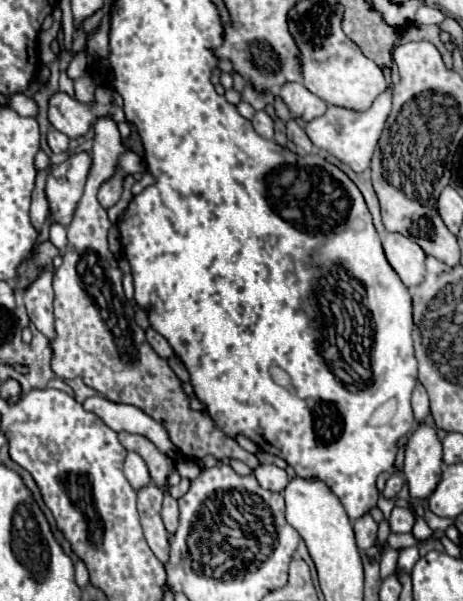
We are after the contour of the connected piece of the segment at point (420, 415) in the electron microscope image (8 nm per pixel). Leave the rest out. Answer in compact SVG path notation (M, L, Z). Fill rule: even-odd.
M417 381L415 391L413 391L413 413L415 413L415 421L425 421L429 419L429 399L427 399L427 391L425 387Z

